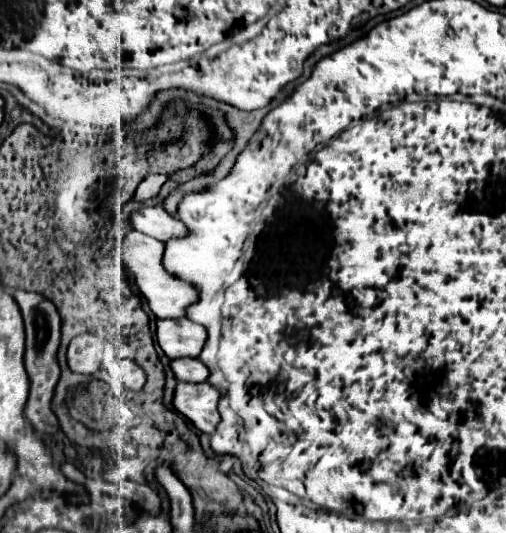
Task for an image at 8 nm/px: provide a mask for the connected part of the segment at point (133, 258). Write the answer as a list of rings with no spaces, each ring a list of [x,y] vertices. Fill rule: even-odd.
[[[130,231],[126,235],[124,241],[114,243],[114,251],[116,251],[116,259],[118,263],[126,265],[130,273],[134,273],[136,277],[136,285],[140,287],[142,295],[148,299],[148,305],[152,309],[152,313],[158,319],[180,319],[186,317],[186,309],[198,301],[198,289],[184,281],[178,279],[174,275],[170,275],[164,265],[162,265],[162,255],[164,255],[164,243],[140,233],[140,231]]]

